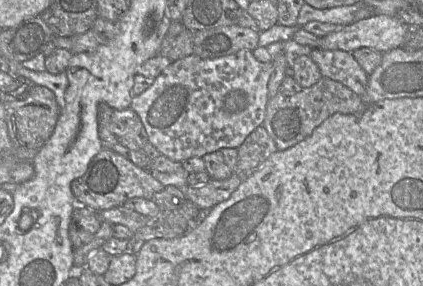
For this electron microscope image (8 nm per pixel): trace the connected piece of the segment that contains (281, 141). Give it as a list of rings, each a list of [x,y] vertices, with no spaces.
[[[323,77],[314,85],[293,95],[278,92],[269,98],[266,106],[264,128],[278,150],[286,150],[310,136],[313,130],[336,113],[353,114],[363,107],[360,96],[342,83]]]

